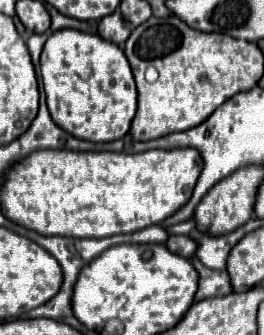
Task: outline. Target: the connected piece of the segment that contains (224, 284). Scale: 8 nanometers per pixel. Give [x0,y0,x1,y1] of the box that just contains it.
[191,256,233,300]

